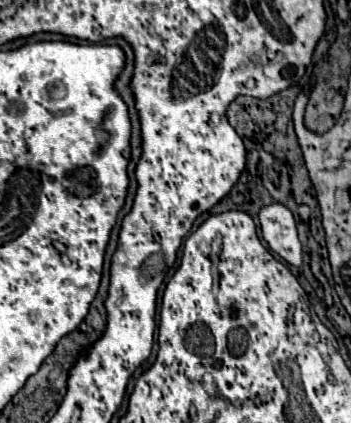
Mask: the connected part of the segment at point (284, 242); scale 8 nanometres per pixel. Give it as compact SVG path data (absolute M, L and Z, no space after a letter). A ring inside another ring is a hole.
M272 203L260 209L258 219L260 233L268 239L270 251L290 265L302 265L302 245L298 241L292 213L282 203Z

